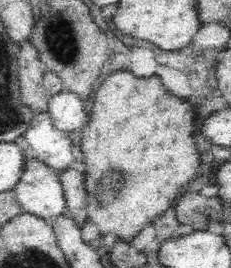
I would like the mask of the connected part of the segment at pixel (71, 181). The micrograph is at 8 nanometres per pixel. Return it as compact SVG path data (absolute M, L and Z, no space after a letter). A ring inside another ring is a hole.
M70 168L59 173L59 177L66 199L64 214L74 219L78 226L81 226L89 220L86 212L88 201L85 174Z

